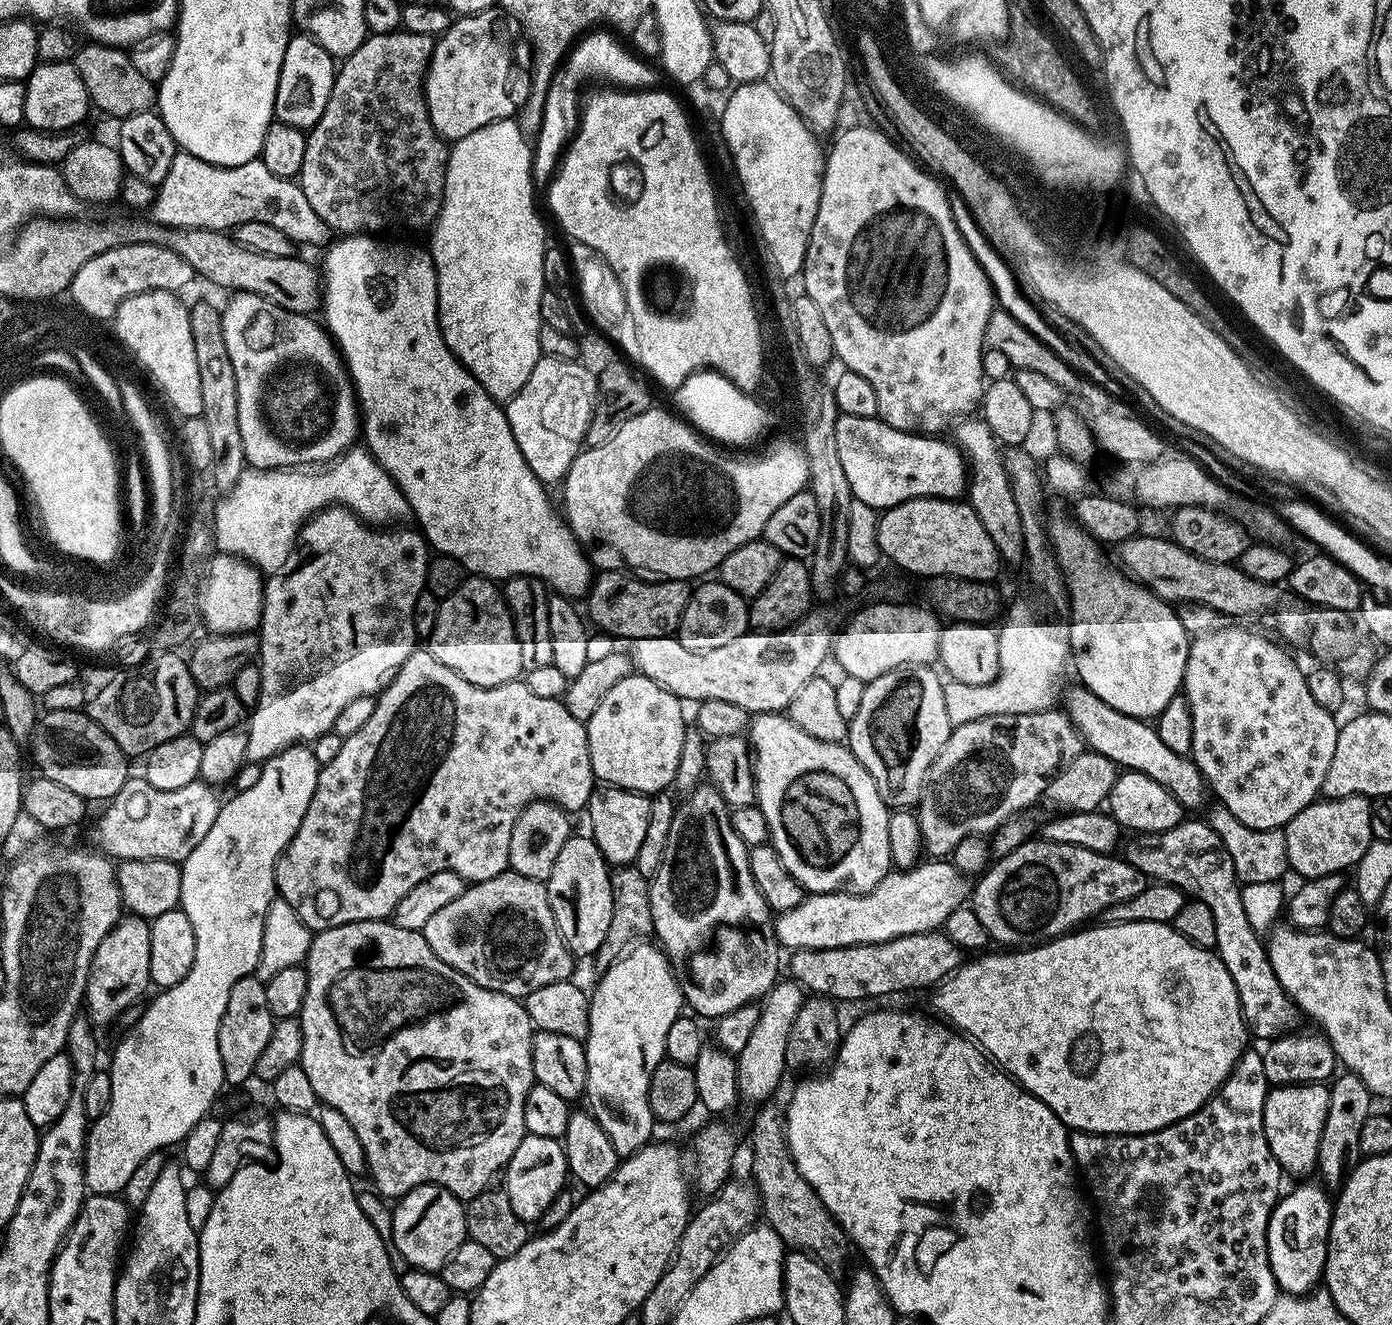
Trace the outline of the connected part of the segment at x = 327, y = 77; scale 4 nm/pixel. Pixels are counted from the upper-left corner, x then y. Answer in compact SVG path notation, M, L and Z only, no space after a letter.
M293 34L288 38L286 58L282 58L282 70L278 74L275 119L301 130L310 130L322 118L326 102L330 102L330 90L336 81L337 61L314 38Z

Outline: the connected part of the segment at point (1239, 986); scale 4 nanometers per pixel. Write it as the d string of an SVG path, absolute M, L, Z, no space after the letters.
M1185 818L1170 830L1142 832L1129 837L1122 844L1125 862L1137 868L1145 878L1172 884L1210 906L1214 914L1214 951L1226 970L1230 970L1230 978L1234 978L1234 990L1238 990L1242 1018L1249 1033L1263 1042L1295 1033L1301 1027L1302 1013L1286 994L1282 982L1278 982L1261 933L1256 932L1246 918L1240 893L1242 884L1236 879L1234 864L1222 838L1211 828L1209 821Z

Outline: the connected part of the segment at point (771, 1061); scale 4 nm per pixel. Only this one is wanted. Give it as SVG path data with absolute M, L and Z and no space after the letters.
M781 979L773 986L771 992L763 997L758 1026L754 1026L746 1046L736 1056L736 1077L740 1087L740 1095L746 1101L760 1100L764 1102L780 1084L786 1073L786 1042L790 1038L790 1030L794 1020L798 1018L798 1010L802 1010L806 992L795 980Z

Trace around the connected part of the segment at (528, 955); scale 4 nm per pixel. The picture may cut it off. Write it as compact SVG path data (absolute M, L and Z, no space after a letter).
M514 871L503 872L489 880L469 883L454 902L442 906L438 914L430 917L430 922L422 929L430 950L442 962L470 978L486 990L523 998L550 982L562 982L573 974L574 957L564 944L562 934L556 925L552 907L548 901L548 890L543 880L526 878Z

